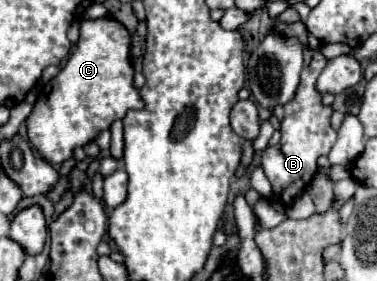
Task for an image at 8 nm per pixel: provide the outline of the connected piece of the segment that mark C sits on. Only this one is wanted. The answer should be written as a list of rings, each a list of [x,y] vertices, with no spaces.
[[[112,17],[82,21],[74,53],[54,77],[54,85],[40,91],[32,113],[26,117],[28,139],[44,161],[56,165],[70,159],[76,147],[84,147],[100,131],[110,129],[110,125],[116,119],[122,119],[128,109],[144,107],[138,89],[132,87],[134,69],[130,45],[132,37],[120,21]]]

